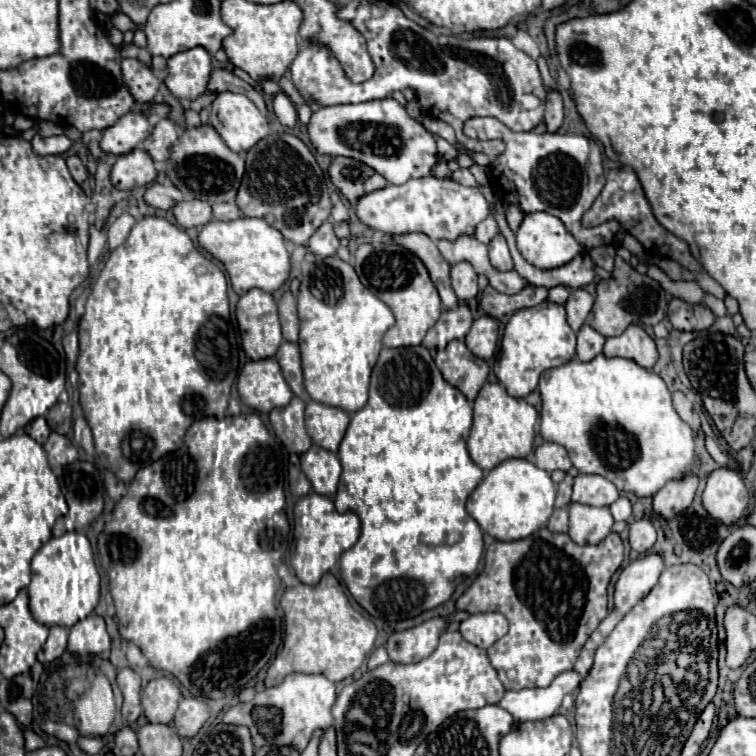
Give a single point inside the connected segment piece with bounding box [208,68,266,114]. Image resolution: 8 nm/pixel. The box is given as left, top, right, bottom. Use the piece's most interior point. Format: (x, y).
(221, 79)

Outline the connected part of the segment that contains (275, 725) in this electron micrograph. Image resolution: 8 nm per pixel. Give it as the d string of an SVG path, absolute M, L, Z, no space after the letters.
M290 674L282 684L274 688L266 688L254 696L250 702L240 702L232 706L224 714L226 724L244 724L252 732L254 746L266 746L266 744L276 744L276 746L294 746L298 752L302 752L316 728L330 728L334 718L332 718L332 704L336 700L336 686L320 676L320 674Z

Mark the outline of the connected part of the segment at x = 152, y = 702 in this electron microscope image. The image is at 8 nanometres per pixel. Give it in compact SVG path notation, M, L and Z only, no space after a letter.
M162 676L162 678L150 680L148 686L142 690L142 710L146 720L170 724L180 698L182 698L180 688L174 684L172 678Z

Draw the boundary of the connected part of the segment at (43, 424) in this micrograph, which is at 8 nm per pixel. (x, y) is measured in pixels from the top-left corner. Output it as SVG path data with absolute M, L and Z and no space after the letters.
M44 417L33 420L28 428L28 434L38 443L43 444L51 433L51 429Z

